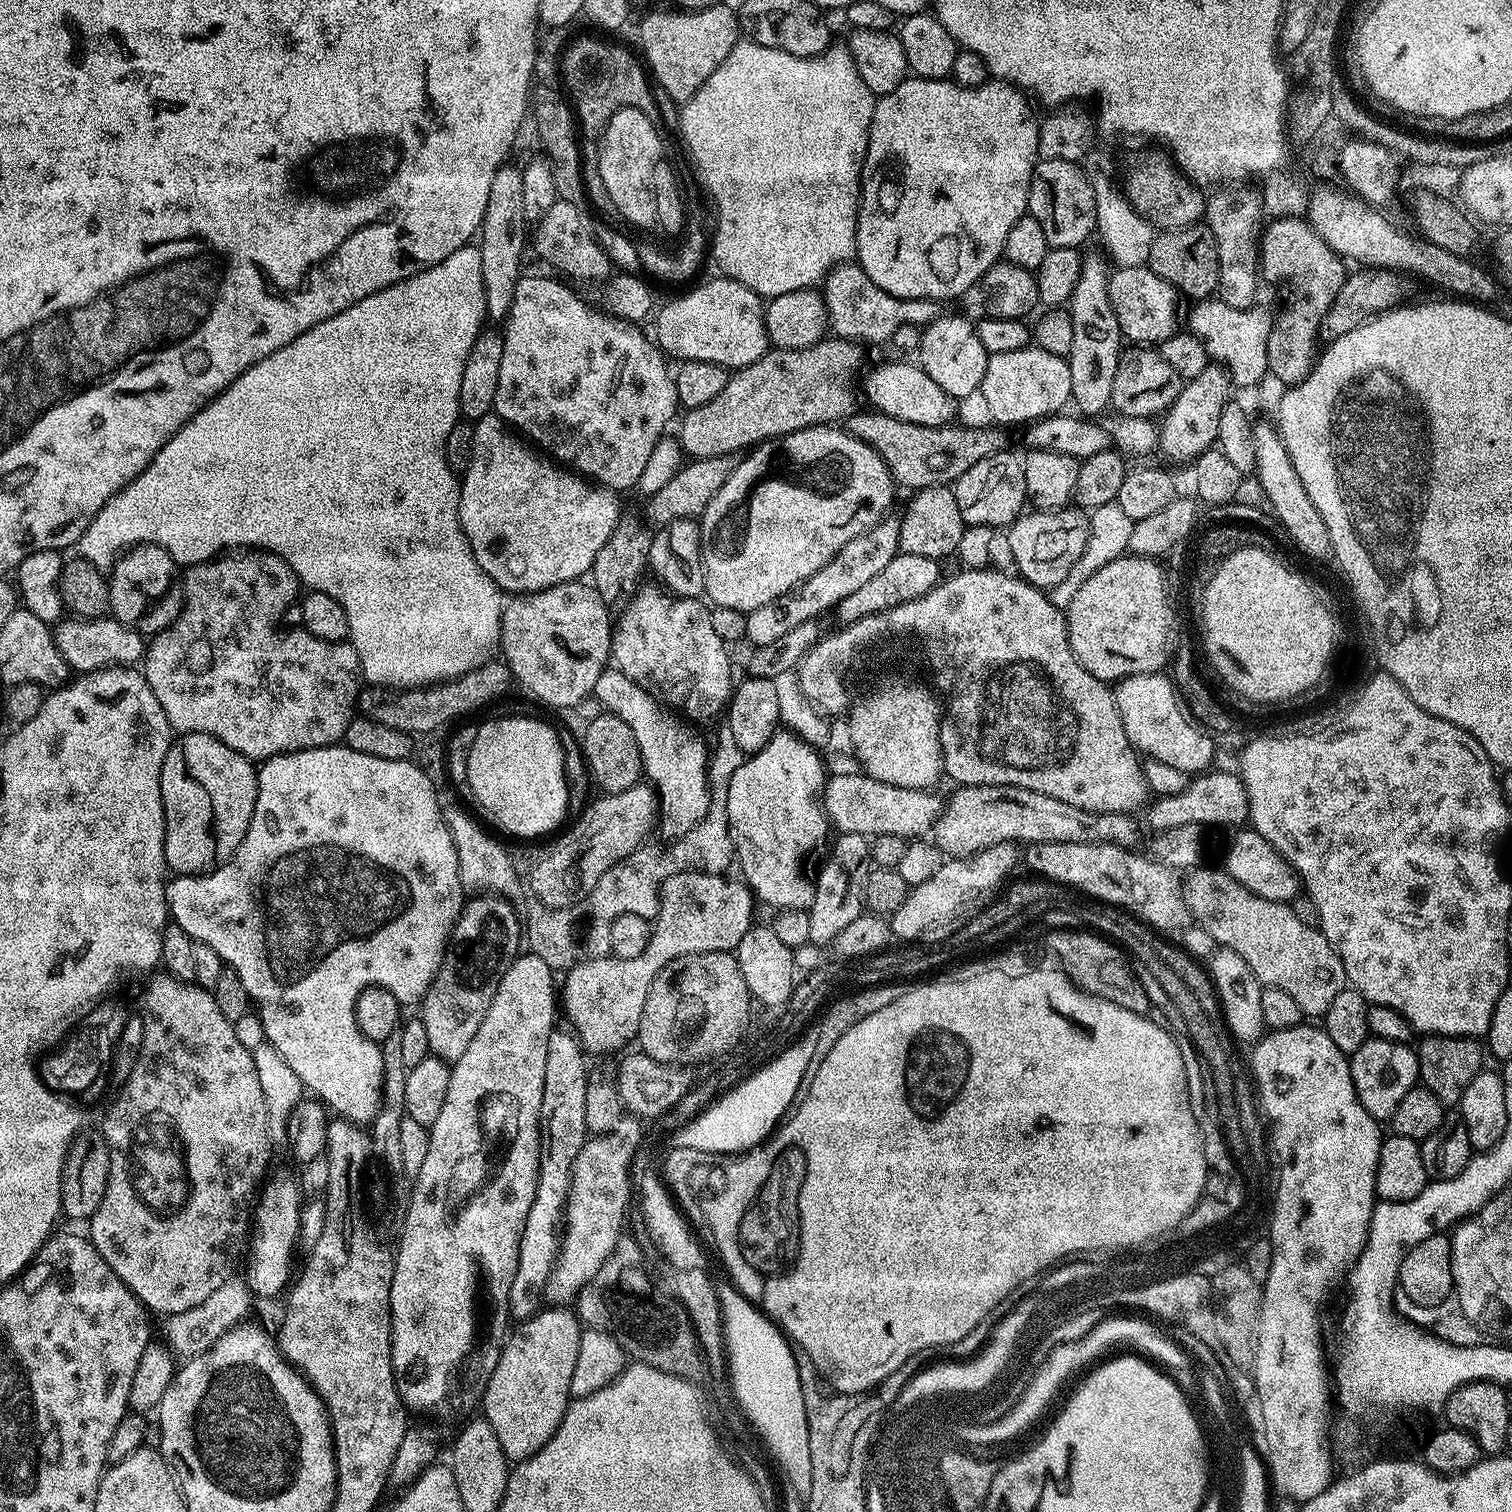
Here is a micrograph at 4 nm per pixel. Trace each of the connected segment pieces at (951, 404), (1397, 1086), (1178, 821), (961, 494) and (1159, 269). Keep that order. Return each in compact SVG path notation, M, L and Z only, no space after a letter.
M919 363L912 364L880 364L864 380L864 396L869 400L871 407L882 414L888 414L890 418L898 418L902 422L914 422L918 426L930 426L931 428L942 428L953 423L956 416L957 397L946 394L930 374L920 367Z
M1370 1038L1366 1042L1362 1042L1362 1046L1358 1046L1356 1052L1351 1053L1348 1065L1354 1082L1354 1090L1362 1102L1362 1106L1378 1122L1391 1121L1394 1110L1398 1110L1398 1102L1402 1102L1402 1098L1406 1098L1406 1094L1411 1088L1417 1087L1420 1079L1420 1067L1418 1066L1416 1052L1410 1049L1411 1047L1408 1044Z
M1209 770L1196 774L1189 779L1187 786L1178 794L1170 794L1153 799L1153 804L1147 805L1148 824L1153 833L1174 830L1174 826L1190 826L1199 824L1240 824L1249 819L1248 795L1239 775L1232 772L1216 772Z
M1001 450L982 458L982 462L974 462L974 466L966 470L966 474L954 481L958 510L962 510L965 525L990 526L1000 530L1014 523L1025 511L1028 491L1024 477L1024 461L1019 455L1016 457L1008 451Z
M1204 222L1173 232L1161 231L1153 239L1146 267L1158 274L1158 278L1170 282L1181 297L1189 296L1192 302L1209 299L1220 286L1218 246L1214 234Z

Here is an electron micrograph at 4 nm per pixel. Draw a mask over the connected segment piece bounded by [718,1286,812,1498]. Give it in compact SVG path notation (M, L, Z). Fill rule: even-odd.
M724 1286L718 1292L720 1315L724 1317L724 1342L726 1368L732 1374L732 1388L736 1391L735 1403L751 1412L768 1437L777 1456L791 1472L796 1488L806 1498L812 1489L810 1466L810 1430L806 1422L806 1406L802 1398L802 1386L798 1378L798 1366L794 1366L792 1344L783 1332L735 1287Z

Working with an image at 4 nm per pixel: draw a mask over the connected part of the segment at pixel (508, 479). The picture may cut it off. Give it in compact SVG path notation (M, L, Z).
M495 414L483 416L481 420L475 421L472 430L472 457L470 458L470 466L462 473L462 479L460 480L458 514L460 515L462 530L470 542L472 557L476 559L478 566L484 571L484 575L489 576L496 585L508 594L541 592L559 584L568 584L572 580L580 580L583 577L583 572L584 575L591 573L592 564L598 558L598 554L602 548L606 546L606 542L614 534L616 525L621 523L622 520L622 516L620 516L620 500L616 497L619 495L613 489L607 486L597 486L595 483L581 478L575 471L569 470L564 466L557 466L551 459L541 455L539 451L536 451L536 453L531 452L531 450L536 451L529 447L515 431L510 430L509 425L505 424L499 416Z

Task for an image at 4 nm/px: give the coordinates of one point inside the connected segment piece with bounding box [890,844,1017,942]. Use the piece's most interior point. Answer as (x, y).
(954, 886)

